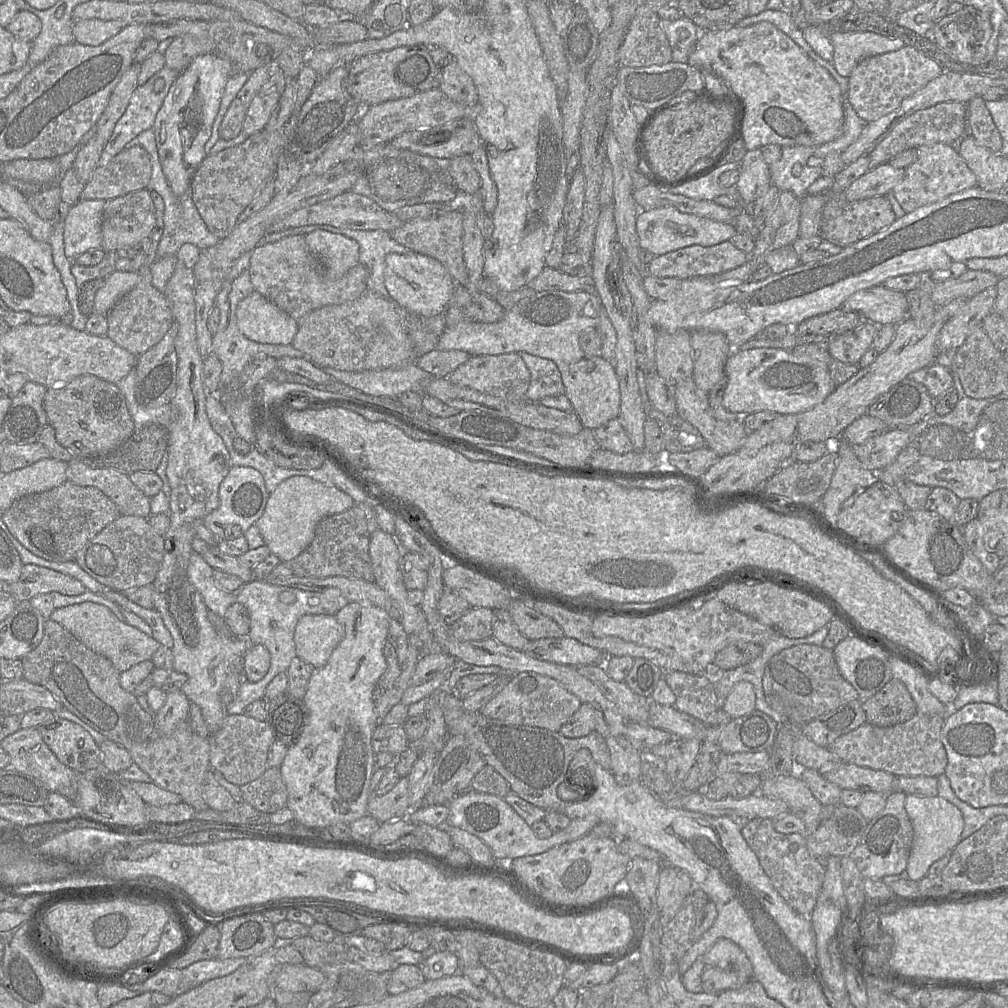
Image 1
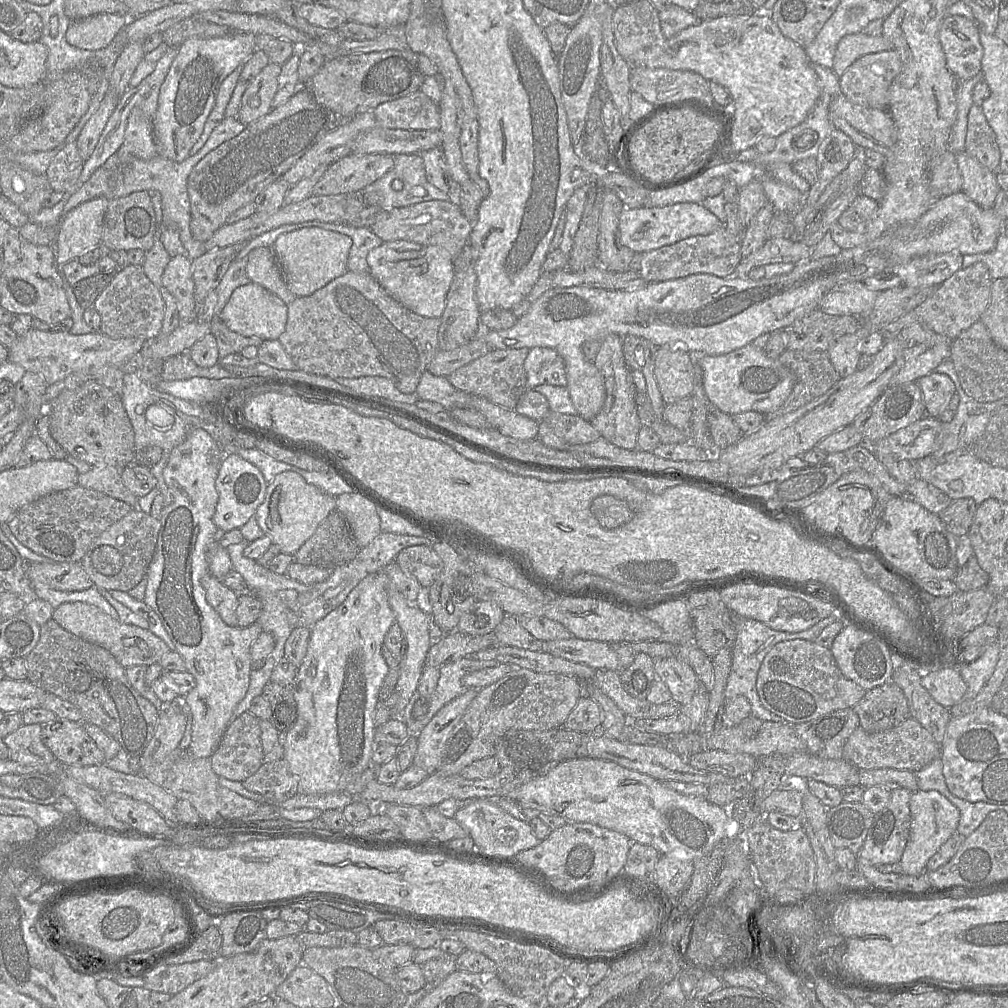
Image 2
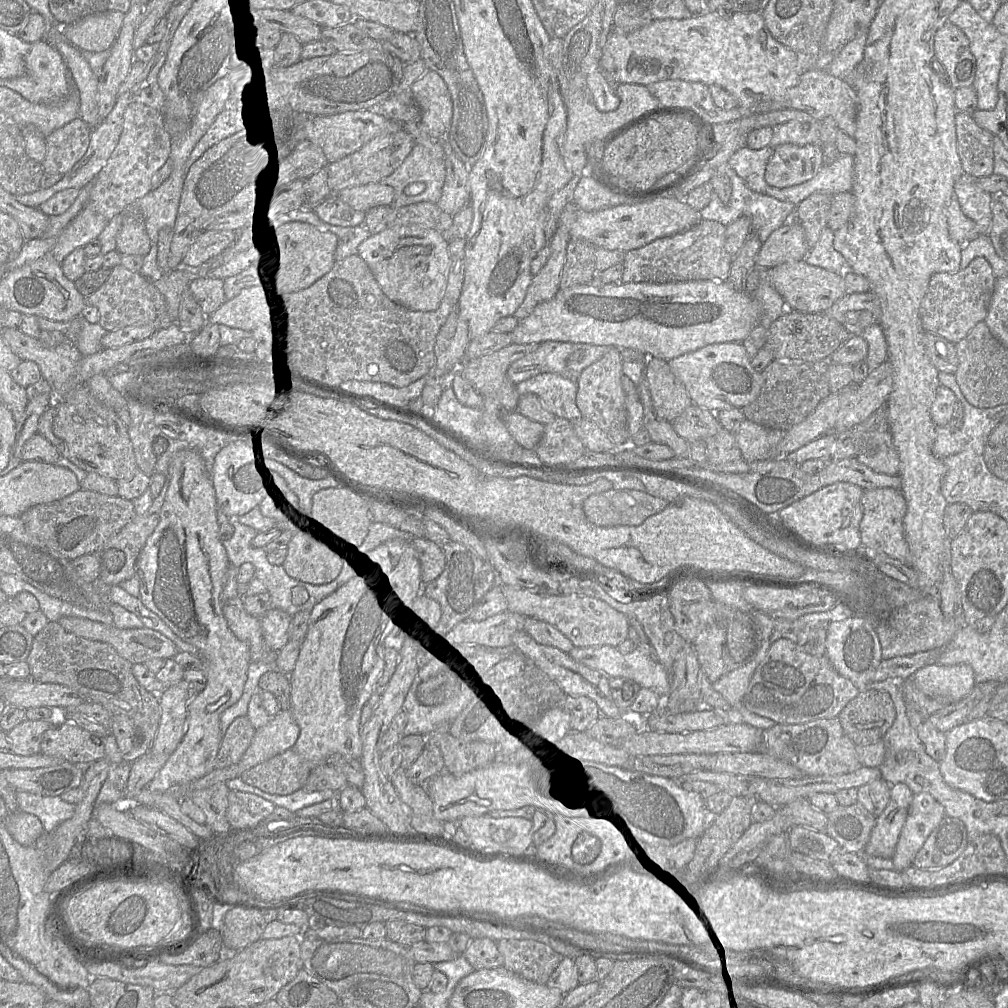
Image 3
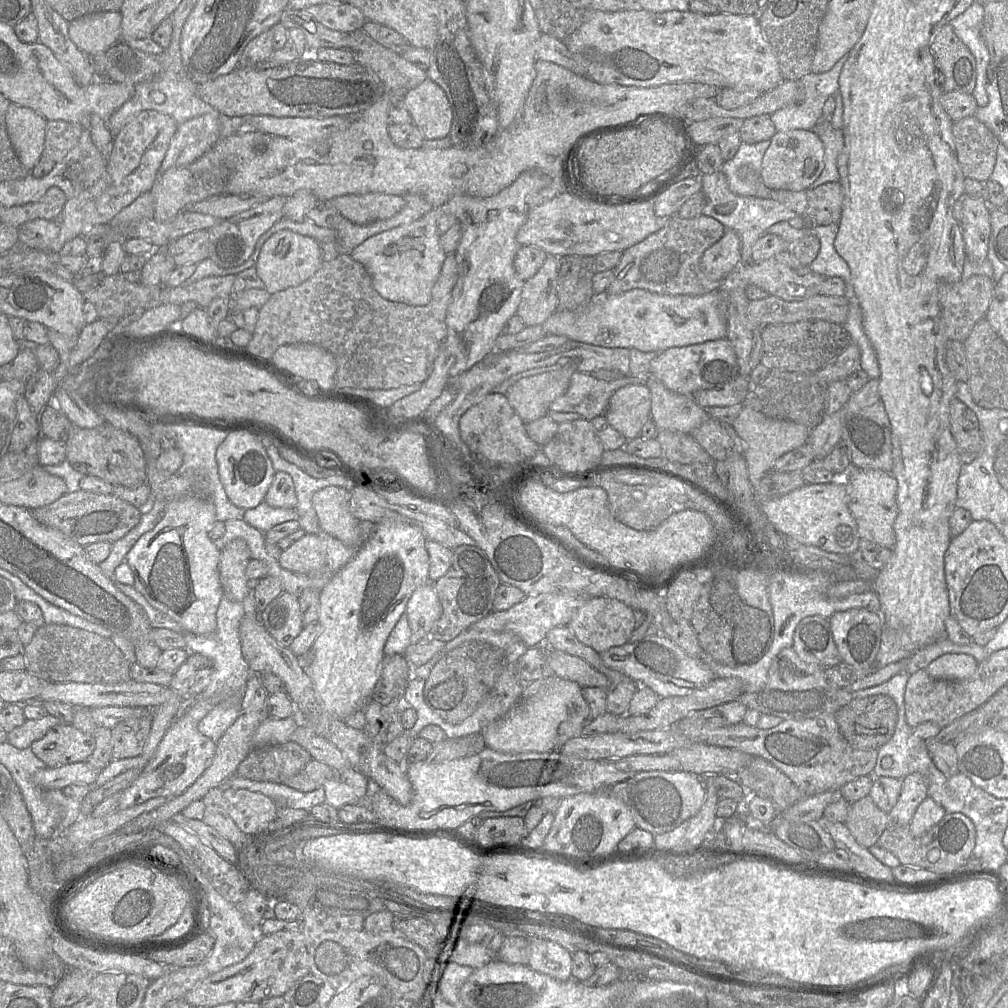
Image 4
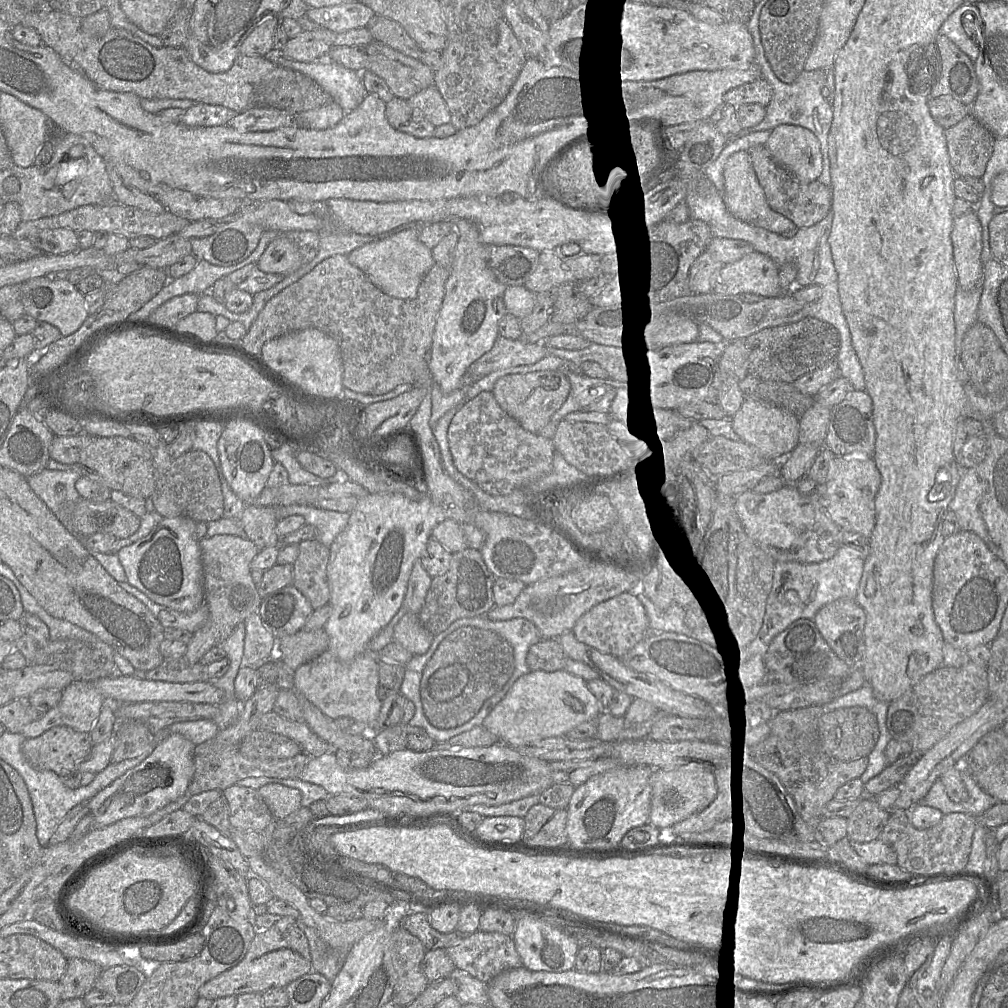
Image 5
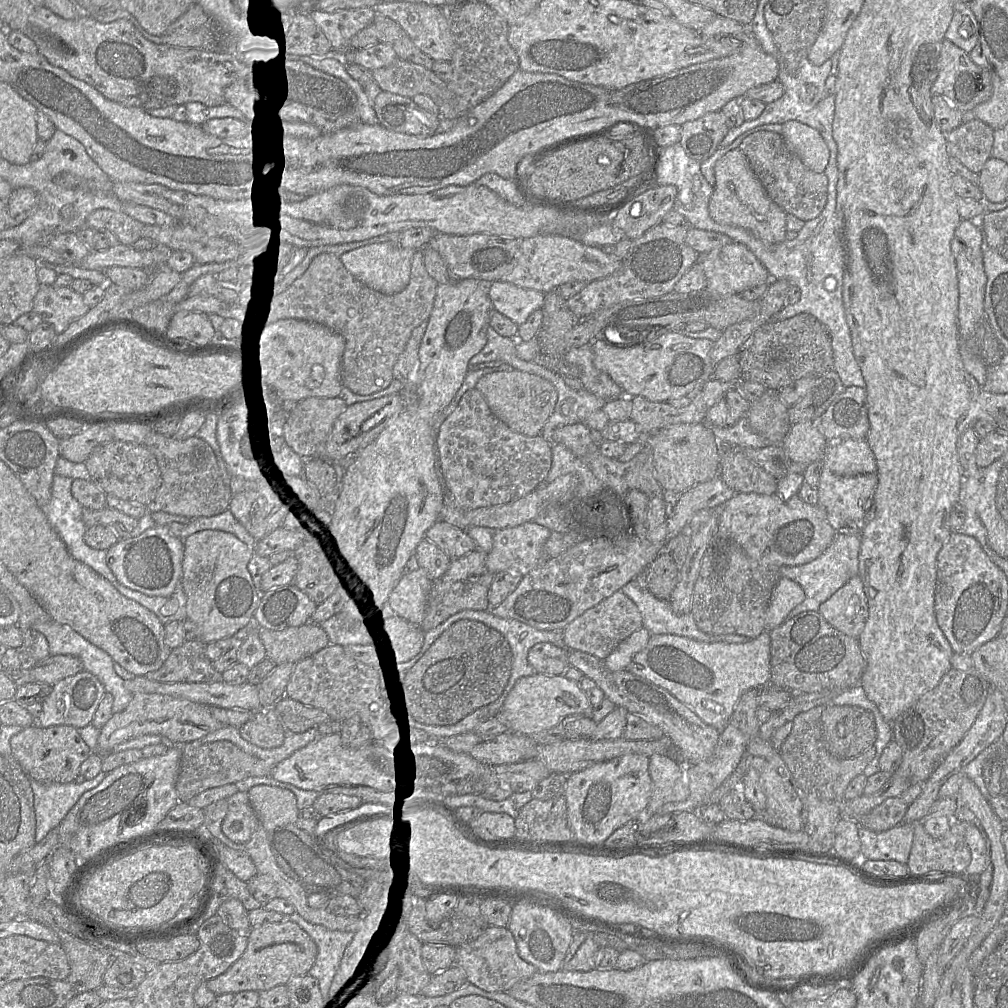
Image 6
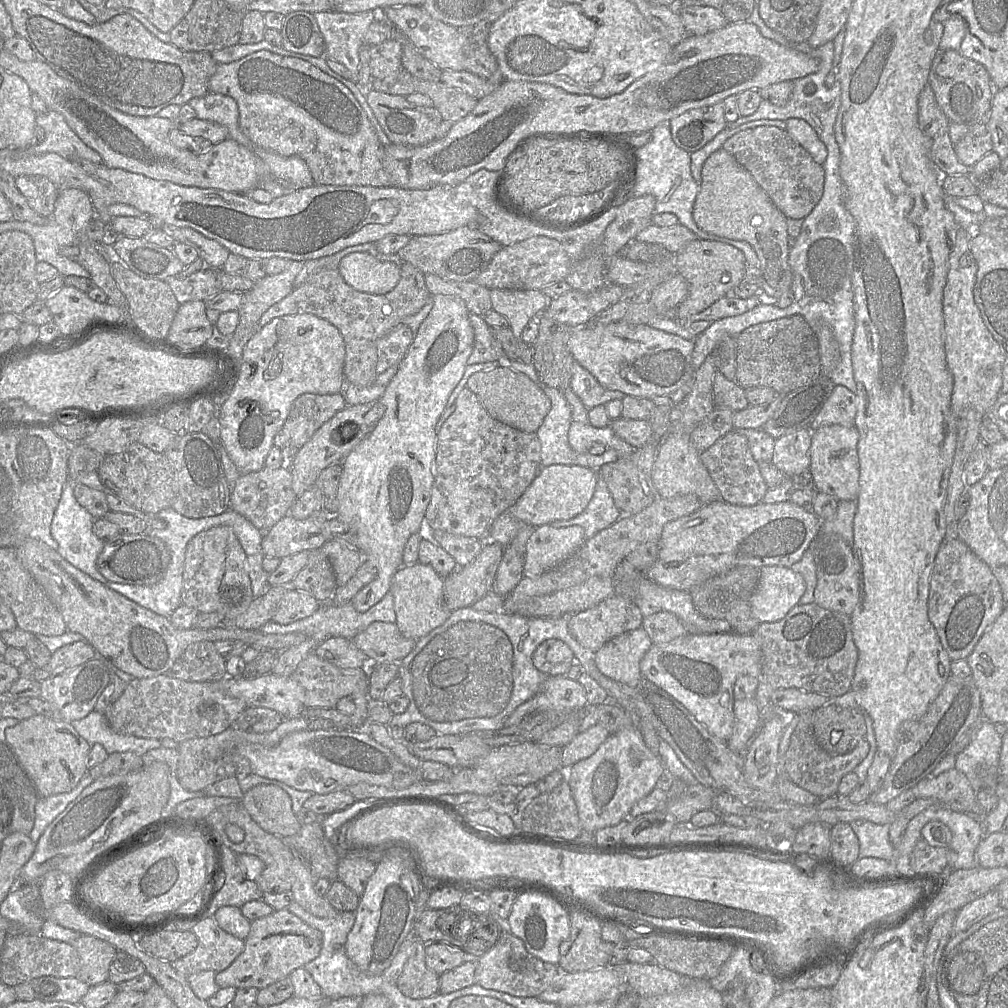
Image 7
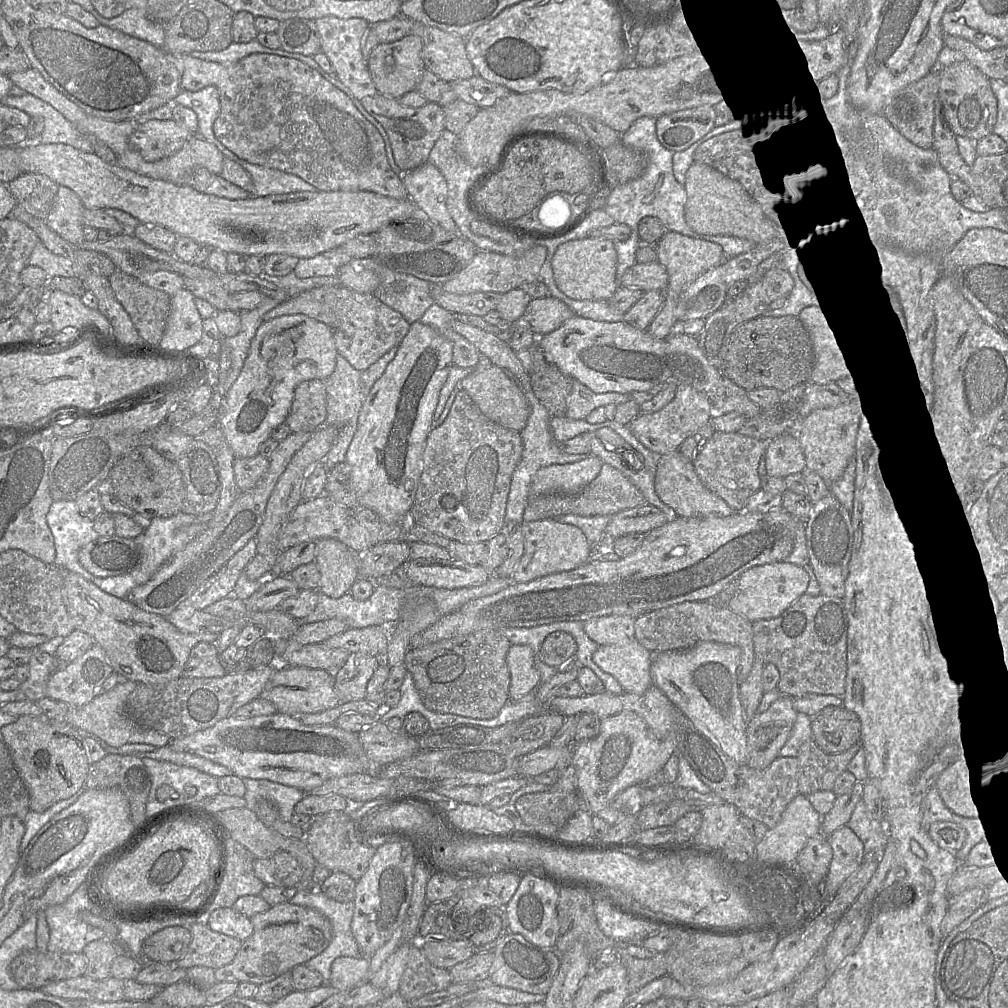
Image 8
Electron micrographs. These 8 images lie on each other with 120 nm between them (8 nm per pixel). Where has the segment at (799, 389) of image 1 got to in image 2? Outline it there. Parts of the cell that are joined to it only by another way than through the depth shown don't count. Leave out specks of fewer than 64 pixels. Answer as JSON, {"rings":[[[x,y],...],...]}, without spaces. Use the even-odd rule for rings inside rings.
{"rings":[[[751,343],[728,353],[719,355],[699,355],[698,365],[702,371],[702,385],[707,401],[711,406],[733,416],[747,411],[772,414],[777,411],[790,395],[795,378],[792,372],[782,365],[778,359],[769,358],[762,349]]]}

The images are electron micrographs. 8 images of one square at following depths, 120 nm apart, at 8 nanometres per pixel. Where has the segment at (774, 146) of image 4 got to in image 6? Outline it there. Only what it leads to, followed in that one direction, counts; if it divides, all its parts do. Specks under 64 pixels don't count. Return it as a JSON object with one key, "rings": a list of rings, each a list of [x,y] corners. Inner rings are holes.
{"rings":[[[801,122],[782,124],[781,133],[789,149],[816,173],[824,173],[829,161],[829,149],[820,133]]]}

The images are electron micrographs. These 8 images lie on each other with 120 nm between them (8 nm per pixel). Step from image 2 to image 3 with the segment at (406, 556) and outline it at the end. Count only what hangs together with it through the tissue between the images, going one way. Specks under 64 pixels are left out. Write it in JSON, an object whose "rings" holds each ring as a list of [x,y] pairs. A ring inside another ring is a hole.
{"rings":[[[412,537],[407,542],[419,560],[423,584],[430,583],[440,575],[445,567],[442,548],[422,537]]]}

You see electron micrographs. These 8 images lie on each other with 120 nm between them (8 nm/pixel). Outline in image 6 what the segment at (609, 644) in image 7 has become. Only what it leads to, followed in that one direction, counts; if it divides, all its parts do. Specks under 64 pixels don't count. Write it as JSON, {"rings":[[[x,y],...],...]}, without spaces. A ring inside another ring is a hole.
{"rings":[[[642,626],[617,645],[603,660],[604,665],[610,671],[626,670],[633,656],[646,647],[650,637],[651,633]]]}

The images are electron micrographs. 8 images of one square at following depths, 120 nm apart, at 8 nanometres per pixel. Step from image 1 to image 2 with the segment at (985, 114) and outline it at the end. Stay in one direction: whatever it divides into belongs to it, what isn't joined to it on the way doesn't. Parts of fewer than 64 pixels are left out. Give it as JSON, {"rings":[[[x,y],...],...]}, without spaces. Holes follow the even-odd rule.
{"rings":[[[972,105],[968,113],[964,151],[990,171],[998,170],[1000,149],[996,134],[979,105]]]}

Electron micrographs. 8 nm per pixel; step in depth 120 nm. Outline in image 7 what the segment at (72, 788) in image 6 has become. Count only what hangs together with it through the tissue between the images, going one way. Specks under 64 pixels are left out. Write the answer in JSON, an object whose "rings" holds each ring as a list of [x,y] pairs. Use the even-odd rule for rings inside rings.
{"rings":[[[88,772],[70,792],[49,797],[38,797],[35,805],[35,822],[29,837],[37,843],[47,826],[74,801],[95,779]]]}

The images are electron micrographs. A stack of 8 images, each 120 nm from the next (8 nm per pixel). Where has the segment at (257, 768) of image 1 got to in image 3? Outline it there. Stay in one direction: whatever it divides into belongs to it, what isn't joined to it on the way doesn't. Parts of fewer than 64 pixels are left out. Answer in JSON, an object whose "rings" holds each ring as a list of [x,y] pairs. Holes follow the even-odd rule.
{"rings":[[[246,715],[237,717],[221,740],[214,763],[215,769],[237,763],[250,746],[255,731],[256,729]]]}

